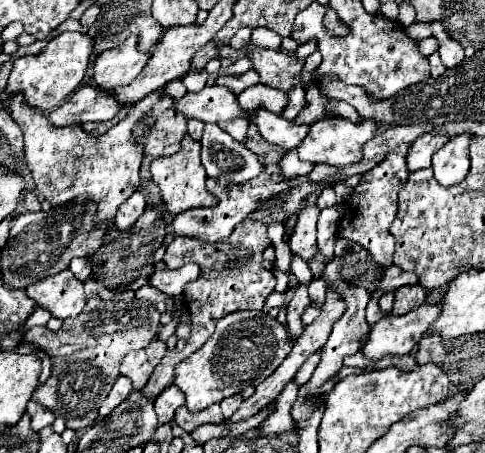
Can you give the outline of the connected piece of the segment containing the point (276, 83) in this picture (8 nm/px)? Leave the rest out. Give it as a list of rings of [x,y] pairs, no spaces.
[[[251,42],[245,46],[245,50],[249,52],[249,58],[261,76],[261,84],[283,92],[289,92],[297,84],[295,76],[301,74],[305,60],[299,60],[293,52],[265,50]]]

